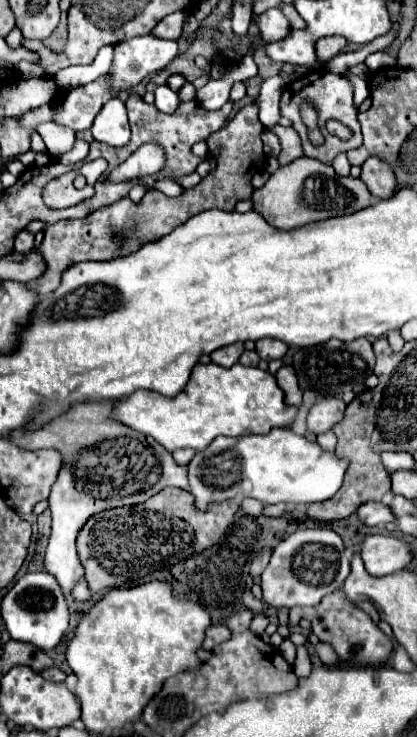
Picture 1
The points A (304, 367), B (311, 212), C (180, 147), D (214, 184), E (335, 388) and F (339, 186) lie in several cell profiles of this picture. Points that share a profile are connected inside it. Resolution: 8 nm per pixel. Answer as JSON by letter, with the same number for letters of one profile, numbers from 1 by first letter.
{"A":1,"B":2,"C":3,"D":4,"E":1,"F":2}

